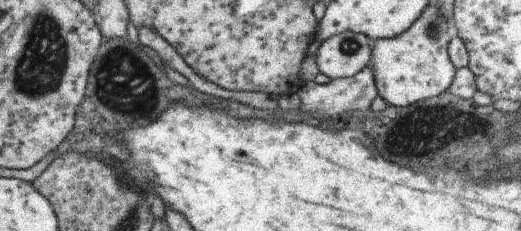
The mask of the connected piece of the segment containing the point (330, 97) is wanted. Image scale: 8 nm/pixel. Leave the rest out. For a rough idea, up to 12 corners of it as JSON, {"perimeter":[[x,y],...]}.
{"perimeter":[[371,67],[322,85],[302,82],[298,110],[332,117],[368,111]]}

